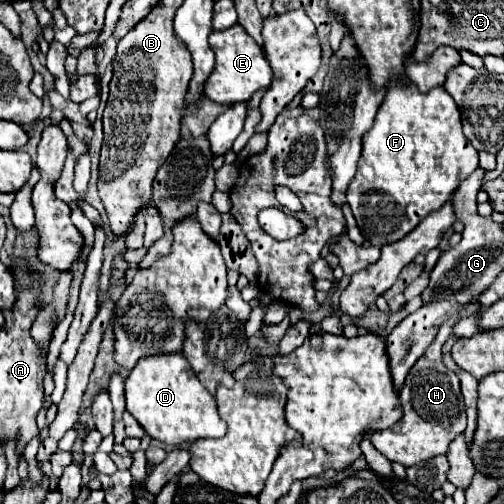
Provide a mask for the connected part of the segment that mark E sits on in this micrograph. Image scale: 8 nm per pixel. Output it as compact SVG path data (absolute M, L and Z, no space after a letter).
M235 24L221 32L213 32L209 36L209 46L215 52L217 64L215 64L213 74L205 82L205 96L211 98L213 102L219 102L219 104L245 102L251 98L253 92L267 90L271 82L275 80L273 68L269 66L263 48L245 32L241 24Z

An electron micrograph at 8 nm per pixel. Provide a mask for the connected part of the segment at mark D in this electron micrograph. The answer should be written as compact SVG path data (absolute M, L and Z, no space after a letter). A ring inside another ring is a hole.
M183 354L141 358L125 380L125 400L127 412L143 426L145 434L169 446L199 438L221 438L227 430L227 424L217 412L215 396L199 382Z

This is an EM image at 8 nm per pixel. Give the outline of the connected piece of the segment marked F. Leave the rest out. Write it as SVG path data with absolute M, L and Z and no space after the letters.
M411 82L389 86L373 128L363 136L357 174L347 190L347 202L363 238L375 246L393 244L405 238L429 212L439 210L447 200L451 200L453 190L457 190L457 186L477 170L477 164L477 150L469 146L469 140L461 130L461 112L441 86L427 94L419 92Z

